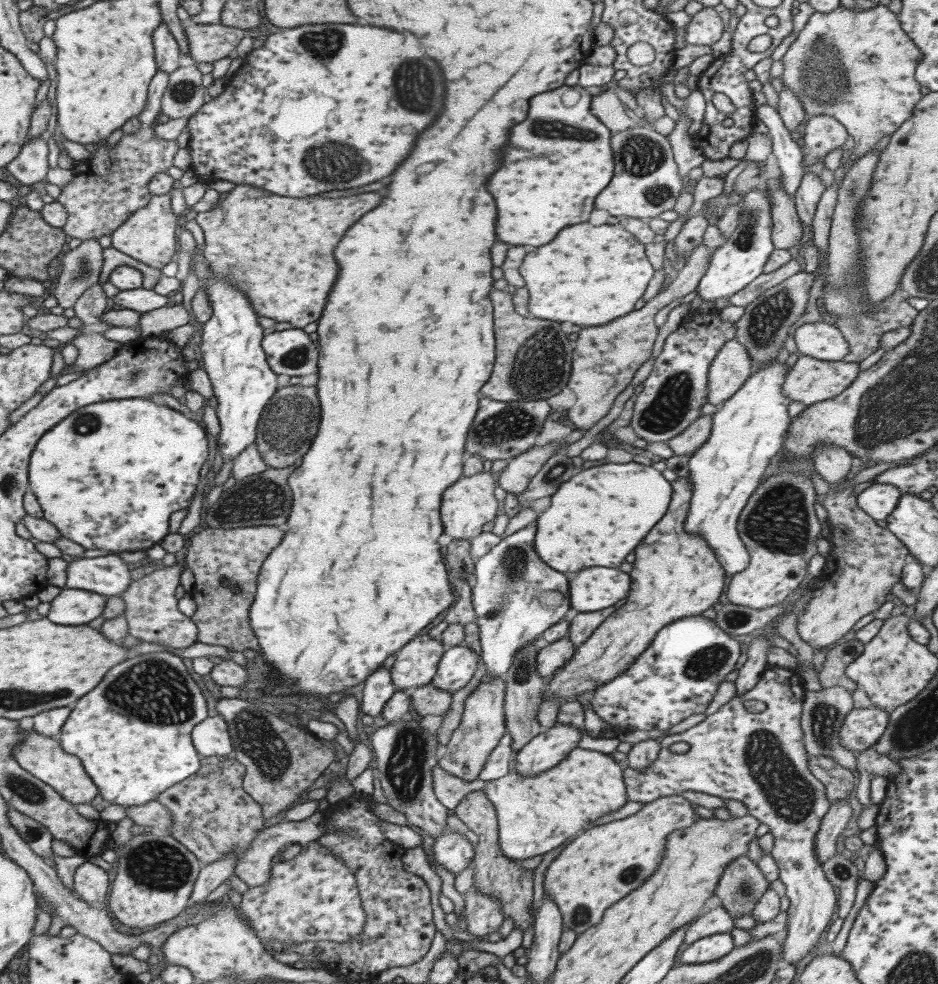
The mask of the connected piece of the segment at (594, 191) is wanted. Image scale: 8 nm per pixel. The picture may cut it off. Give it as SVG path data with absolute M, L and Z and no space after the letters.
M564 85L529 100L527 118L511 128L507 148L503 148L503 162L487 180L487 192L491 192L497 206L497 240L515 246L541 246L551 242L561 228L587 220L595 196L609 184L613 174L609 148L612 132L607 132L608 128L591 114L592 97L593 91Z

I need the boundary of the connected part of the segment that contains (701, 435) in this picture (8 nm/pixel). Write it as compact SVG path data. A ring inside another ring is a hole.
M700 415L681 434L666 440L666 445L671 448L675 456L693 454L701 443L707 440L710 433L711 415Z

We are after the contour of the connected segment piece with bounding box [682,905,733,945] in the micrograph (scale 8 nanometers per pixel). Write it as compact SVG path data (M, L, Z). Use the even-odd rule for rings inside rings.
M721 905L716 906L688 923L682 942L688 945L704 936L728 933L732 928L733 919L728 912Z

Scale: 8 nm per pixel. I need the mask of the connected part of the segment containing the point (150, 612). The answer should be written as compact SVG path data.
M181 562L174 563L129 583L119 596L124 602L122 615L127 621L127 635L140 642L153 642L169 648L187 648L196 642L197 630L193 621L177 609L177 599L173 597L179 575L185 568Z

